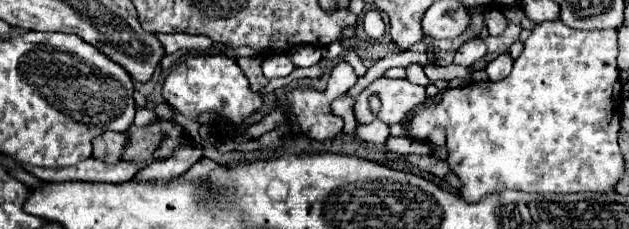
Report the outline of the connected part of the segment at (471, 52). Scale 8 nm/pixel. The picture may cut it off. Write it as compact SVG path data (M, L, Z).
M471 40L465 42L457 52L455 52L455 64L461 66L471 66L475 64L479 58L483 58L487 54L487 46L483 40Z

